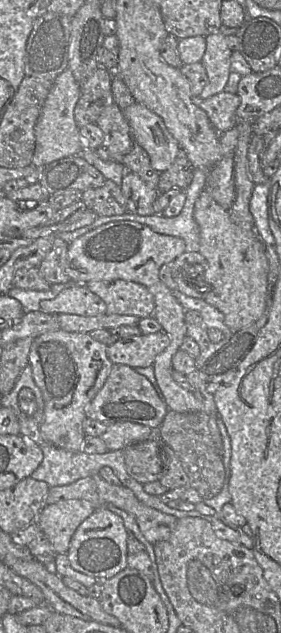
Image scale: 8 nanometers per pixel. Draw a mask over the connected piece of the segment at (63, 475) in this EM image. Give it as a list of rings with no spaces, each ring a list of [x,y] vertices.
[[[42,442],[40,444],[42,453],[43,453],[43,460],[38,466],[38,468],[31,474],[31,478],[39,481],[44,481],[48,484],[49,487],[56,487],[56,486],[64,486],[71,484],[79,479],[94,476],[98,474],[99,470],[102,467],[108,466],[110,467],[115,475],[120,480],[121,484],[133,491],[137,499],[143,503],[144,505],[154,508],[162,513],[172,515],[176,517],[177,519],[185,518],[185,517],[194,517],[194,518],[200,518],[203,520],[206,520],[207,522],[212,523],[214,519],[220,519],[225,525],[228,527],[236,530],[240,535],[240,543],[243,544],[246,548],[252,550],[254,547],[254,541],[251,537],[248,537],[241,529],[241,527],[233,524],[227,524],[221,516],[222,507],[226,503],[231,504],[231,496],[229,493],[229,489],[226,486],[226,482],[223,483],[223,487],[219,494],[217,494],[215,497],[211,499],[203,499],[202,502],[204,502],[207,506],[213,508],[216,511],[215,516],[207,516],[203,515],[200,512],[196,510],[191,511],[180,511],[177,509],[172,509],[168,507],[166,504],[160,501],[160,498],[158,496],[152,496],[149,495],[144,491],[144,487],[141,483],[133,479],[127,472],[125,461],[124,461],[124,450],[115,450],[115,451],[107,451],[103,454],[88,454],[84,452],[70,452],[61,448],[57,448],[53,445],[51,445],[48,442]]]

